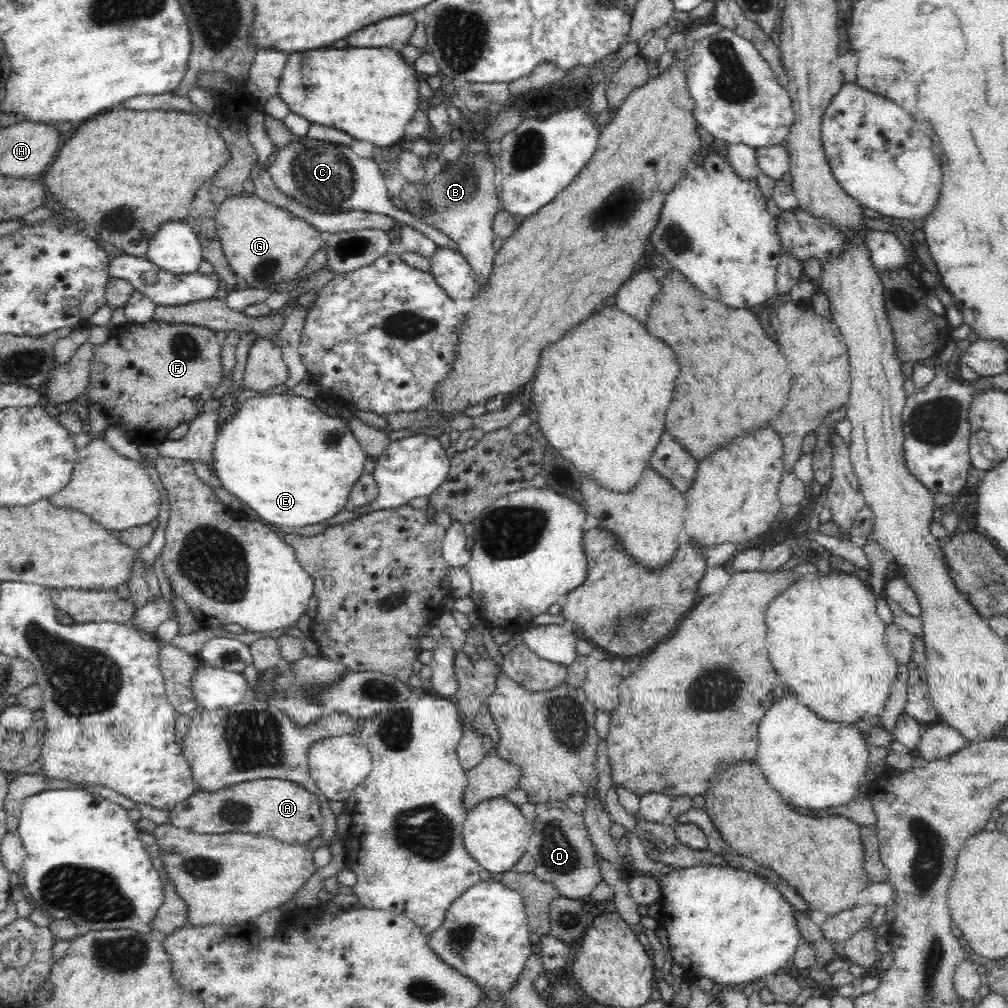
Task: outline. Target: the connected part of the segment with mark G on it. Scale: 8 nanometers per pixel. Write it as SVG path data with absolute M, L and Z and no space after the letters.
M241 191L220 203L215 230L233 274L240 282L246 282L246 288L268 289L268 292L290 294L296 290L302 284L300 274L308 260L325 246L321 233L308 221L260 199L254 192Z

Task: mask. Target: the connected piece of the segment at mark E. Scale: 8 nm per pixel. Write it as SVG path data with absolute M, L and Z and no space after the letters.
M283 394L255 396L244 401L236 414L233 414L230 419L218 430L217 439L213 450L213 470L217 479L220 479L220 486L224 487L230 494L234 494L244 500L250 508L255 509L256 514L262 520L270 522L270 524L278 524L278 526L288 526L304 528L313 524L320 524L327 521L334 515L341 513L348 502L352 488L356 482L360 480L360 476L364 474L364 462L367 460L367 455L361 450L359 442L353 435L353 432L348 427L348 423L344 419L330 416L316 407L313 399L308 399L302 396L284 396Z

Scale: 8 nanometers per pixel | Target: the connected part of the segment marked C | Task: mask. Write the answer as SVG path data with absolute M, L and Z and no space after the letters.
M315 141L306 144L291 142L280 148L275 161L266 165L274 184L288 197L300 204L306 204L320 213L336 213L346 210L360 210L384 214L402 226L410 226L432 240L437 248L456 248L448 235L429 226L426 221L415 218L407 211L393 206L387 194L385 177L372 158L360 157L352 148L340 143Z

